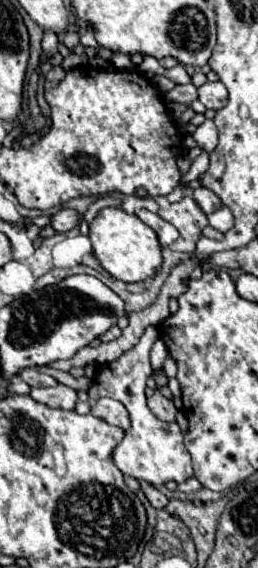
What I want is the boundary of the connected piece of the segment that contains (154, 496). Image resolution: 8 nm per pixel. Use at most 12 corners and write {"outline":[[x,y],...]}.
{"outline":[[141,481],[141,489],[155,509],[167,507],[167,497]]}

